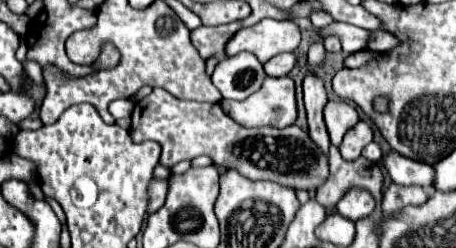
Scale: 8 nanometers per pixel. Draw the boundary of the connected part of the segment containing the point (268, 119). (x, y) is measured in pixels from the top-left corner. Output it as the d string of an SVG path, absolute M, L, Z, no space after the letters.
M289 76L265 78L263 86L247 100L221 100L221 108L241 126L277 126L285 128L295 122L295 86Z

